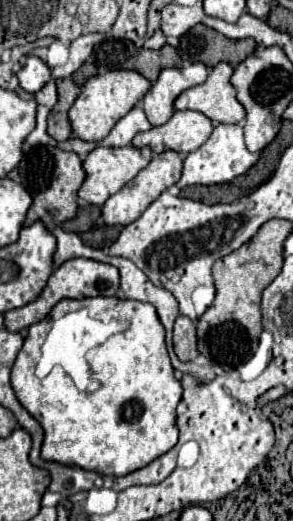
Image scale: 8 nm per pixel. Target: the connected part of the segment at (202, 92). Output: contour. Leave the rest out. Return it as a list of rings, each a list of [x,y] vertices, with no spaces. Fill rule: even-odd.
[[[217,63],[205,83],[183,91],[175,99],[175,109],[193,109],[207,115],[213,123],[241,123],[245,109],[235,97],[235,89],[229,83],[233,67],[229,63]]]

